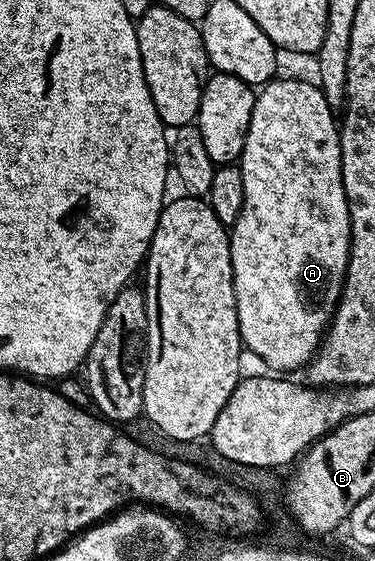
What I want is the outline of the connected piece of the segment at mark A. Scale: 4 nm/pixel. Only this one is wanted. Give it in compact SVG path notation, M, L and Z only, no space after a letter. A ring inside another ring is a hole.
M285 77L274 79L267 85L260 86L257 98L255 99L255 107L251 111L251 123L247 127L247 139L243 143L243 151L239 158L241 174L243 175L243 211L239 211L239 219L231 226L229 234L229 246L231 247L231 267L233 268L233 286L235 287L235 303L237 304L237 318L239 319L239 331L241 332L241 344L246 350L249 349L262 361L265 365L270 365L270 370L285 371L281 369L297 369L308 365L318 347L321 346L321 338L325 336L325 330L329 328L329 322L333 320L333 312L337 310L337 303L341 300L341 291L345 287L345 272L347 271L347 263L349 262L349 244L351 243L351 219L349 218L349 200L345 194L343 187L343 171L341 170L341 134L339 132L339 121L335 116L335 109L328 105L324 99L324 93L319 84L309 81L296 81L293 77Z

